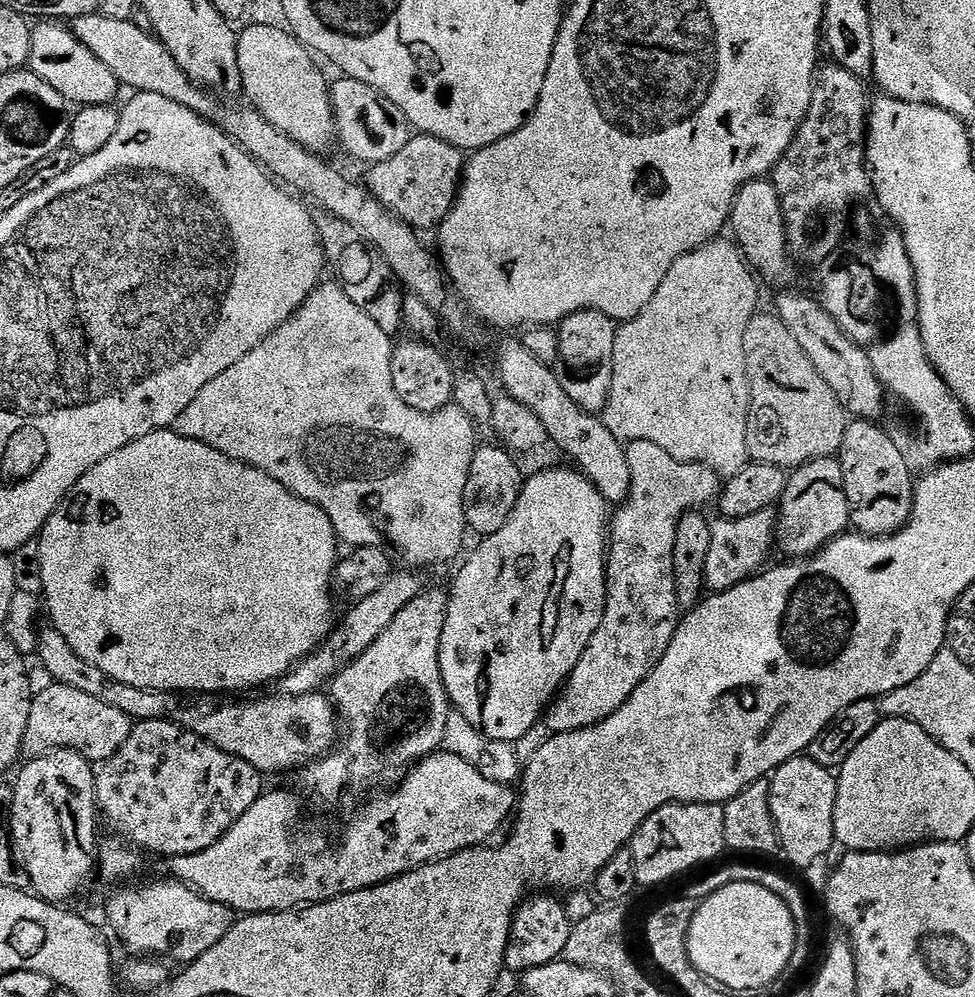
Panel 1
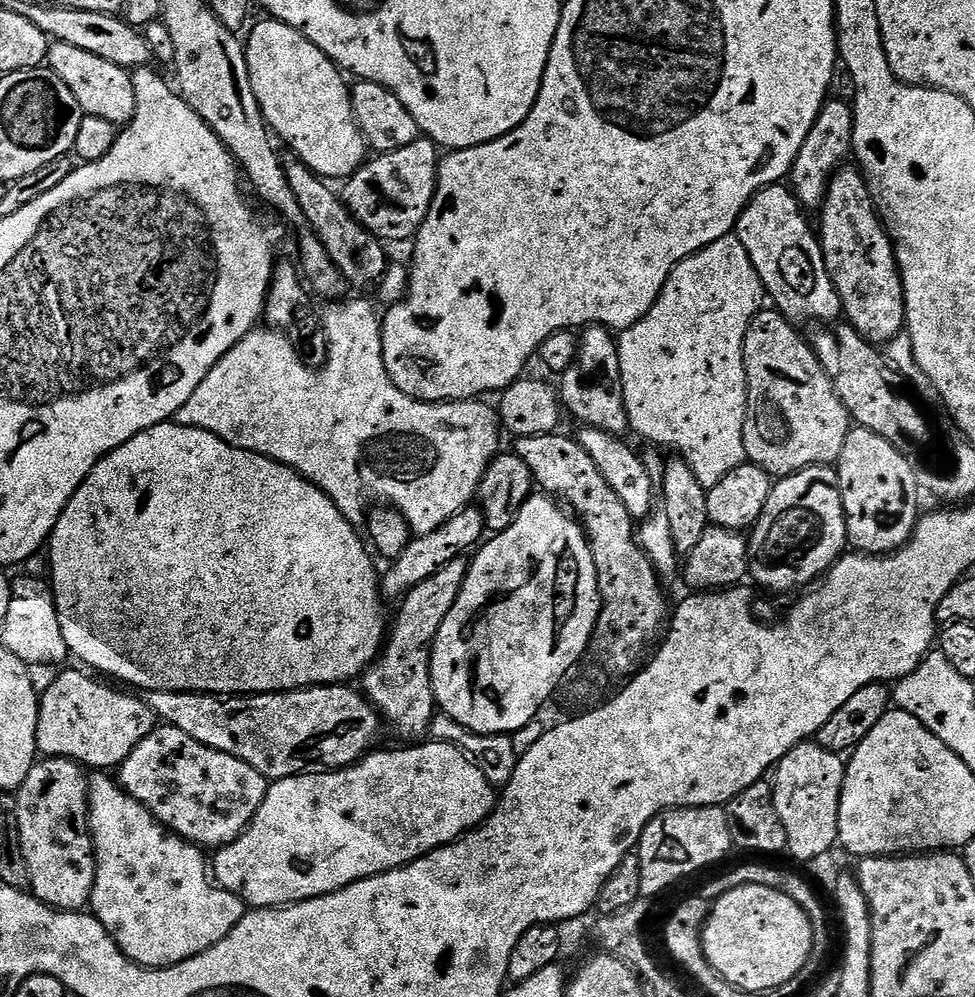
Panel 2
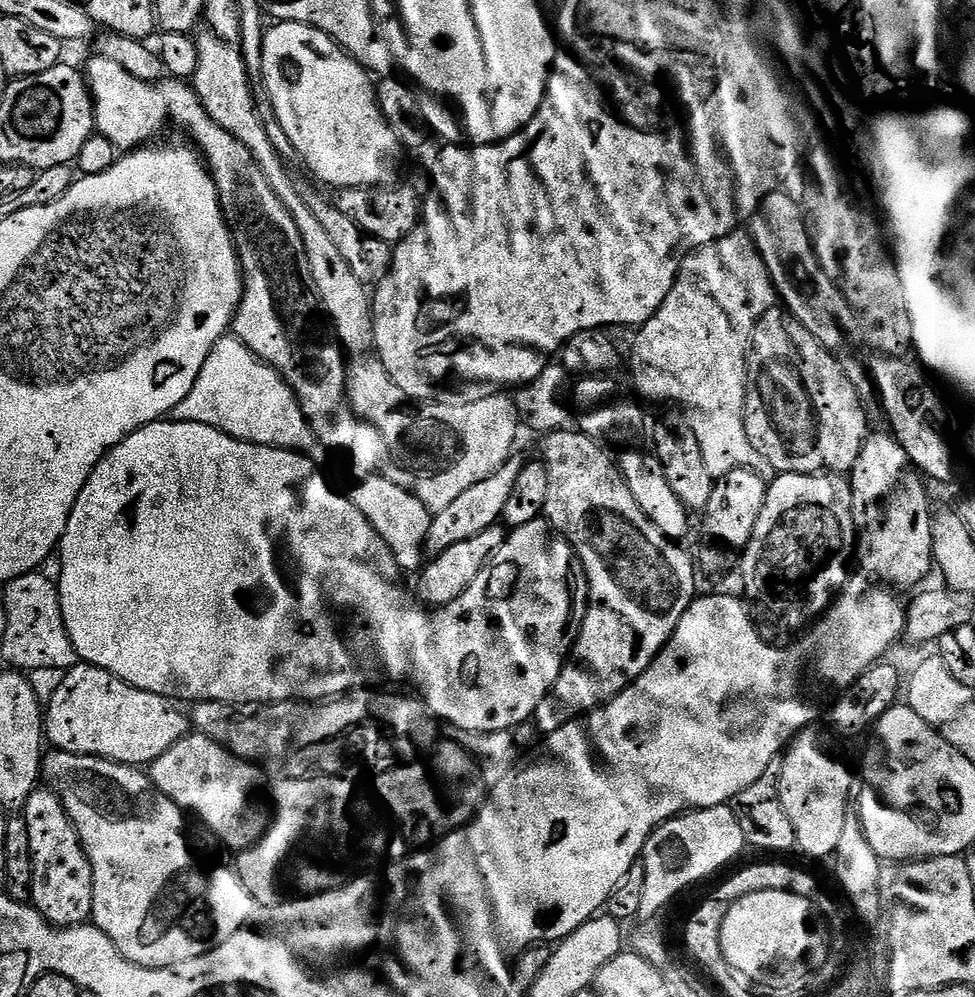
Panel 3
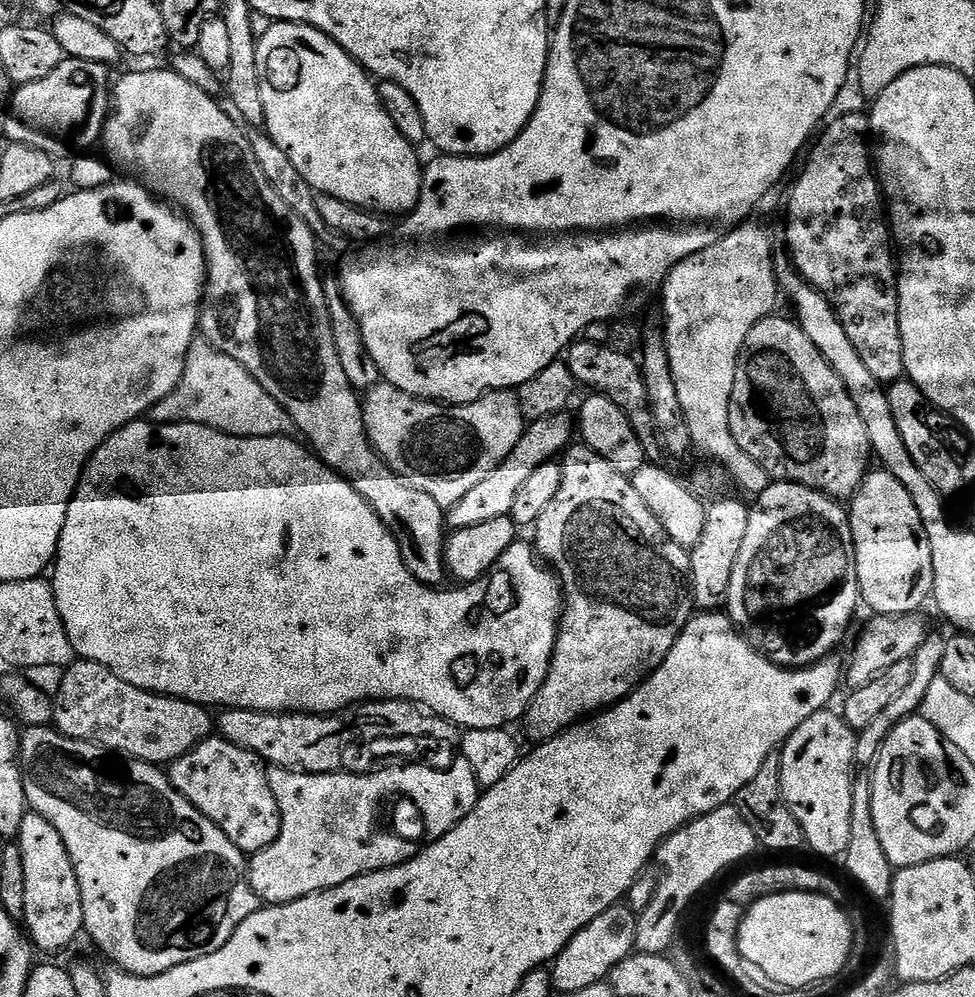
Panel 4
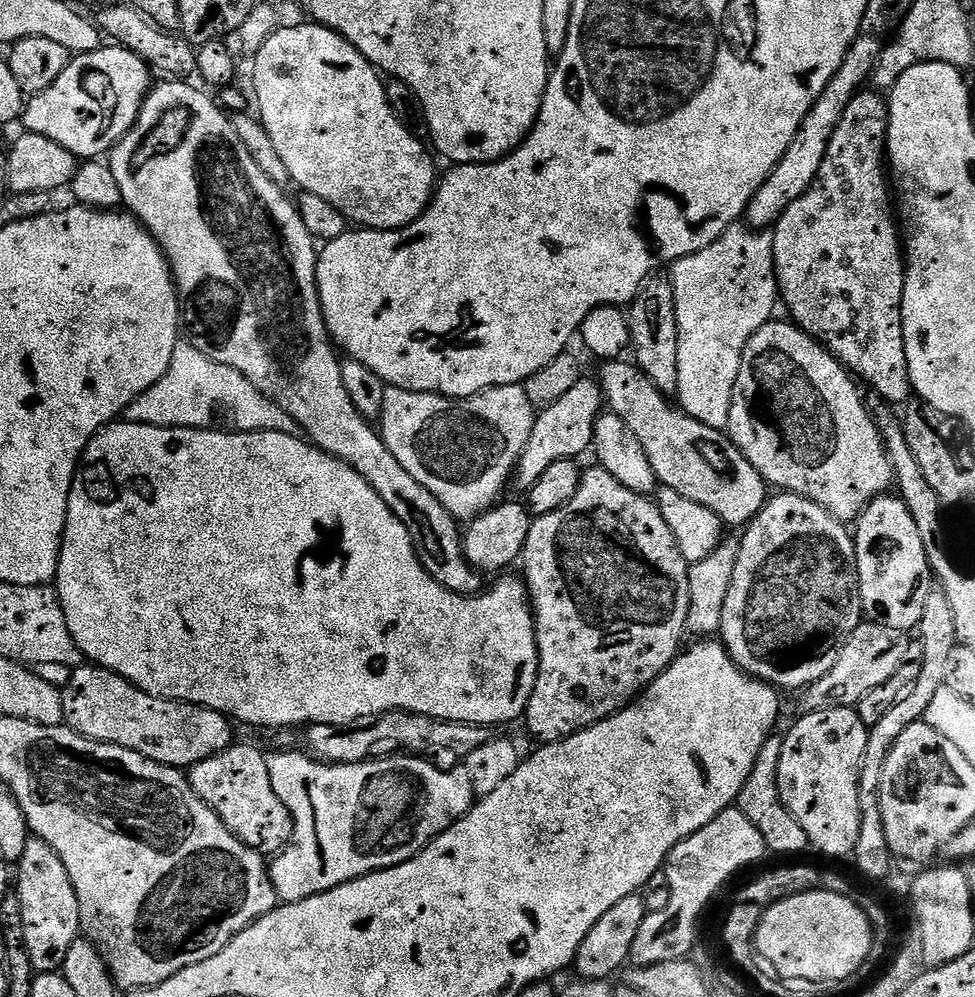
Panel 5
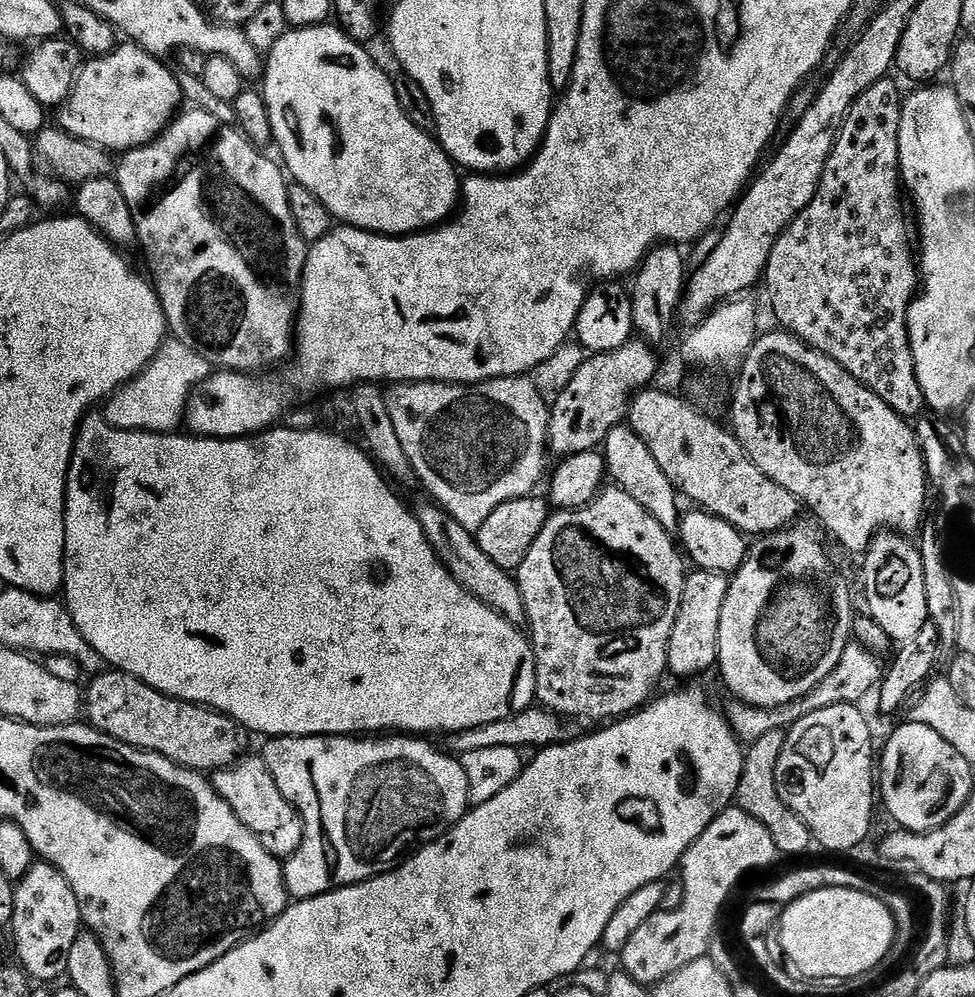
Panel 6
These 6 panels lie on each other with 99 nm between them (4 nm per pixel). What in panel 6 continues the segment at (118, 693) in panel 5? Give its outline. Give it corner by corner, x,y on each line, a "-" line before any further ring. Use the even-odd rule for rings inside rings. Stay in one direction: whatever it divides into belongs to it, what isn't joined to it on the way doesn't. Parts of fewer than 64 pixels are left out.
105,670
91,677
90,683
82,696
82,712
87,723
126,746
165,756
201,774
228,768
249,751
249,733
237,720
213,708
176,700
125,672

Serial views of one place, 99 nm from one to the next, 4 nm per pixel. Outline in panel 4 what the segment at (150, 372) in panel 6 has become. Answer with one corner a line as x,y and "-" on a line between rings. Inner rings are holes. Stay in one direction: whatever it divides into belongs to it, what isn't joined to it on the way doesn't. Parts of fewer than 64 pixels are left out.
203,342
193,343
178,386
153,406
150,416
157,424
201,424
231,436
282,436
294,428
283,406
237,360

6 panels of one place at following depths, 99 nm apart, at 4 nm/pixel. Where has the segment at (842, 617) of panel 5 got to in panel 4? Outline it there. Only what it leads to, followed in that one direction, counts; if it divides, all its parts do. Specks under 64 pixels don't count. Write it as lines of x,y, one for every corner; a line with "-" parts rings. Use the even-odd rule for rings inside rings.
787,482
769,483
768,488
759,492
755,500
756,505
753,503
748,513
746,538
742,538
742,550
738,554
738,562
734,562
734,574
730,574
730,594
726,612
741,633
756,632
755,647
760,655
765,656
772,664
777,664
780,668
807,668
808,665
816,664
825,656
837,651
835,648
839,646
840,639
847,634
848,627
851,626
852,619
856,616
856,607
861,607
862,604
854,563
852,528
848,525
849,513
843,503
837,502
824,492

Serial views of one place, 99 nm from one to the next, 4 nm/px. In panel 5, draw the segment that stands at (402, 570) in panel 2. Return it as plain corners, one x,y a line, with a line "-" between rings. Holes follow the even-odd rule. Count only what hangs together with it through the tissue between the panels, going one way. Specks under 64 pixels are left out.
582,378
568,391
563,398
558,398
554,406
543,409
534,422
534,430
530,434
530,442
526,442
526,450
522,450
519,462
516,463
514,484
521,490
527,490
546,474
549,466
563,460
576,460
592,447
596,419
601,416
605,407
604,393
595,379

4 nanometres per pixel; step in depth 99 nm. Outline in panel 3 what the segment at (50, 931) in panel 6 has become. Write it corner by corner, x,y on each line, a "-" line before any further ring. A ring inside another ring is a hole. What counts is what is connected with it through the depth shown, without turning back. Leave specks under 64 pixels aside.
51,790
32,792
24,803
22,815
29,834
32,859
32,907
56,928
77,928
79,924
89,923
92,915
92,867
80,845
76,828
56,793

